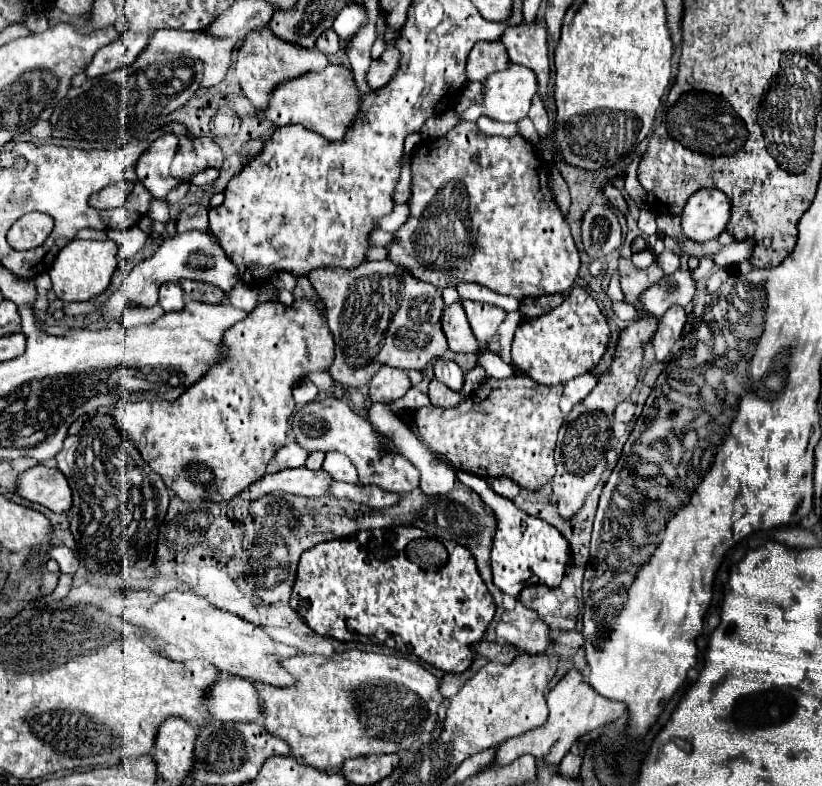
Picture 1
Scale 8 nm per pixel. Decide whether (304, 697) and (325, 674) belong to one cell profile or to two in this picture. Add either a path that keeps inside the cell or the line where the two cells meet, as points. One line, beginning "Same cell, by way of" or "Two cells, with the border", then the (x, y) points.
Same cell, by way of (307, 680)

